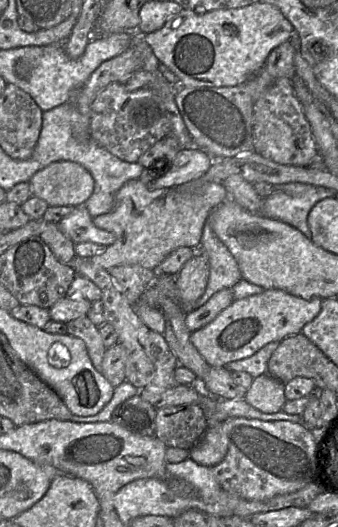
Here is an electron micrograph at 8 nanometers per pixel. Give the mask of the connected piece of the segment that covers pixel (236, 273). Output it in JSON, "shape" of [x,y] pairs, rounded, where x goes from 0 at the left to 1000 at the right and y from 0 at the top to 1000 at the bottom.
{"shape":[[[618,414],[601,431],[592,471],[618,495],[612,541],[601,560],[571,579],[536,577],[550,594],[592,583],[639,554],[666,546],[686,546],[692,569],[769,558],[784,550],[719,529],[698,491],[633,442]]]}

